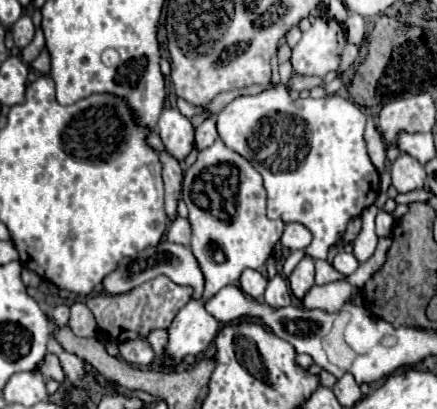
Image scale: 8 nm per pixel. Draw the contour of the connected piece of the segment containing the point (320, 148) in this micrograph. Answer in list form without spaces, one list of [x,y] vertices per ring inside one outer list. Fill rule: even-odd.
[[[277,86],[257,96],[241,96],[219,112],[217,130],[219,138],[233,152],[247,158],[253,168],[263,176],[263,184],[267,190],[267,216],[281,218],[285,224],[299,222],[313,234],[309,248],[293,250],[289,254],[289,258],[281,266],[283,276],[289,276],[299,264],[299,260],[305,256],[325,260],[329,246],[339,242],[349,220],[361,216],[361,212],[377,200],[379,172],[375,170],[369,158],[367,144],[363,138],[365,114],[359,110],[357,104],[339,94],[293,100],[283,86]]]

